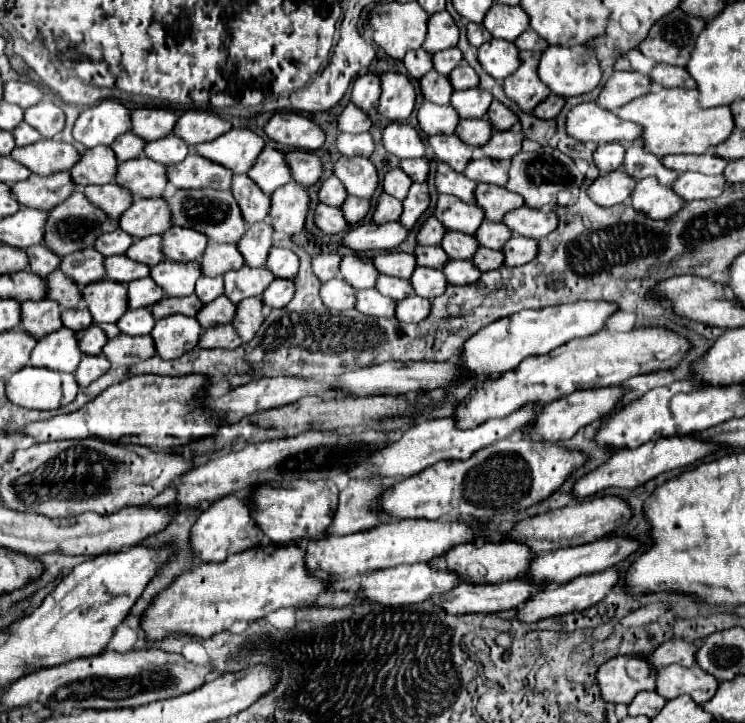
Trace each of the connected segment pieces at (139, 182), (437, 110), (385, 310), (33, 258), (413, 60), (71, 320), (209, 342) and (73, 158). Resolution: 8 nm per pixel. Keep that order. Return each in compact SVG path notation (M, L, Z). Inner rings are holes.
M134 158L118 164L114 182L134 198L156 198L166 188L166 168L150 158Z
M424 102L418 110L418 126L422 128L424 134L434 136L434 134L450 134L458 126L458 116L454 108L450 106L438 106Z
M376 288L370 290L358 290L356 292L356 310L374 316L374 318L392 318L394 316L394 300L388 300L386 296L378 294Z
M44 244L26 248L26 254L28 254L28 270L40 278L46 278L52 270L58 268L58 256L54 256L54 252L50 252Z
M418 48L418 50L414 50L414 52L408 52L406 56L404 56L404 66L406 66L406 70L408 70L408 74L412 76L412 78L422 78L426 72L430 72L432 70L432 64L430 64L430 54L428 52L424 52L422 48Z
M76 308L76 310L66 310L60 314L62 316L62 324L74 332L88 328L92 324L90 320L90 312L86 312L86 308Z
M230 324L226 326L218 326L218 328L208 328L200 334L198 340L198 348L238 348L242 344L242 340L238 340L238 336L234 336L234 328L230 328Z
M40 140L30 146L14 148L10 156L38 176L68 172L80 158L76 148L62 140Z

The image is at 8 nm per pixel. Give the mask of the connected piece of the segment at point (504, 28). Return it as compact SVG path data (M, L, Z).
M492 4L482 24L494 38L514 42L528 28L528 16L520 6Z

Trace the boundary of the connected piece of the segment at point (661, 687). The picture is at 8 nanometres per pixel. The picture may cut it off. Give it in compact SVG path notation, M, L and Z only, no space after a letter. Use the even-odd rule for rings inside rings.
M666 666L656 672L656 694L670 700L682 694L688 694L698 706L706 704L714 690L718 688L718 682L712 676L706 676L702 668L682 668L682 666Z

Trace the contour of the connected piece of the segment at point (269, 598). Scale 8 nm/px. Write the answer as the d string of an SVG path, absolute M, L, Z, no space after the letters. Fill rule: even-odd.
M286 546L286 548L250 548L246 552L240 552L238 556L230 556L226 564L198 564L184 574L180 574L168 588L164 588L160 594L154 596L150 606L142 612L140 626L146 634L148 642L160 642L170 634L184 634L190 638L210 638L218 632L228 630L234 622L254 622L262 616L268 616L270 612L278 608L298 606L300 602L310 602L318 592L324 592L328 584L322 584L320 580L314 580L310 572L304 566L304 548L298 546Z

